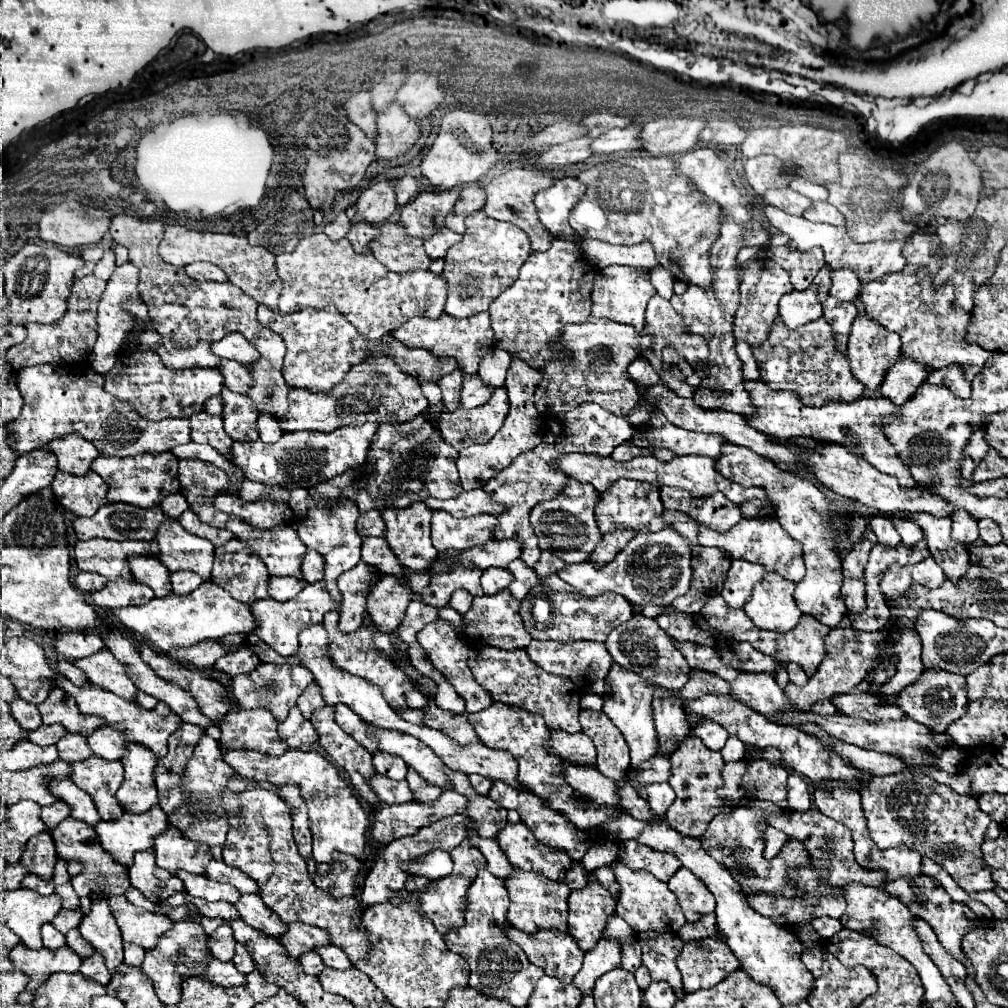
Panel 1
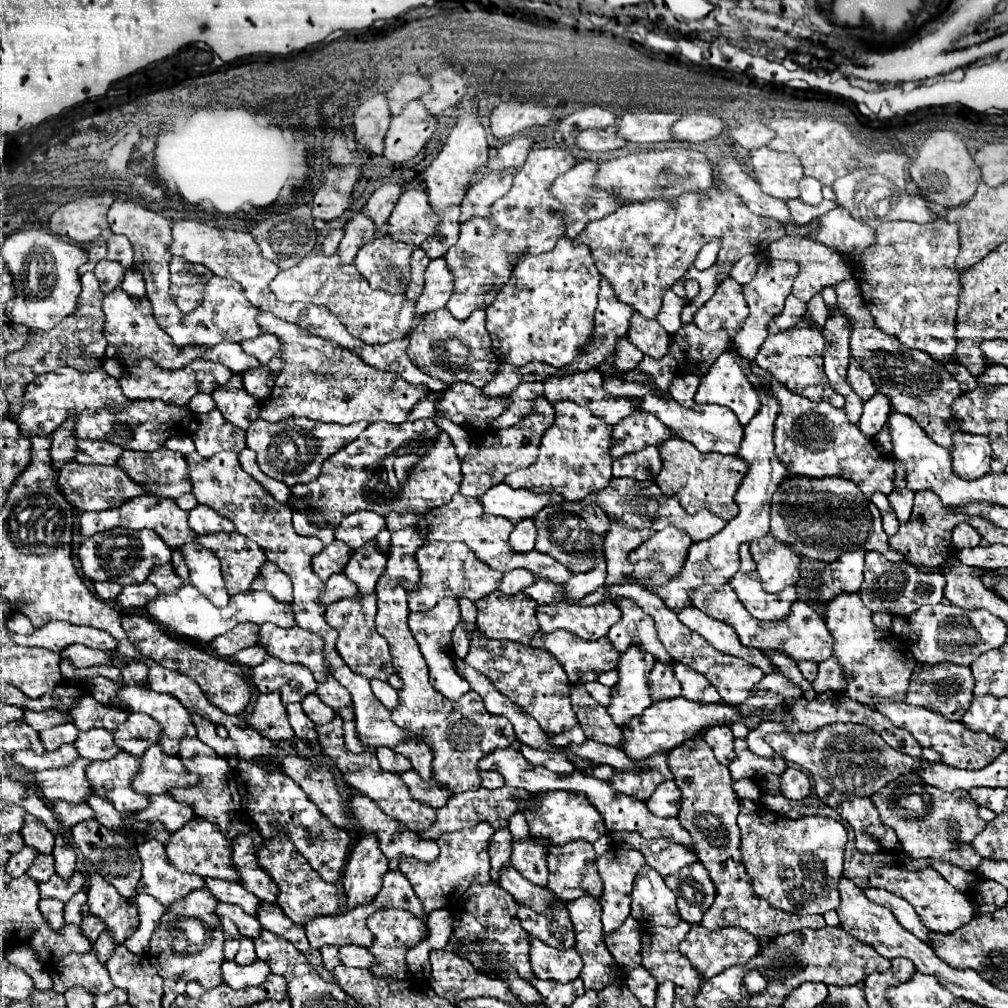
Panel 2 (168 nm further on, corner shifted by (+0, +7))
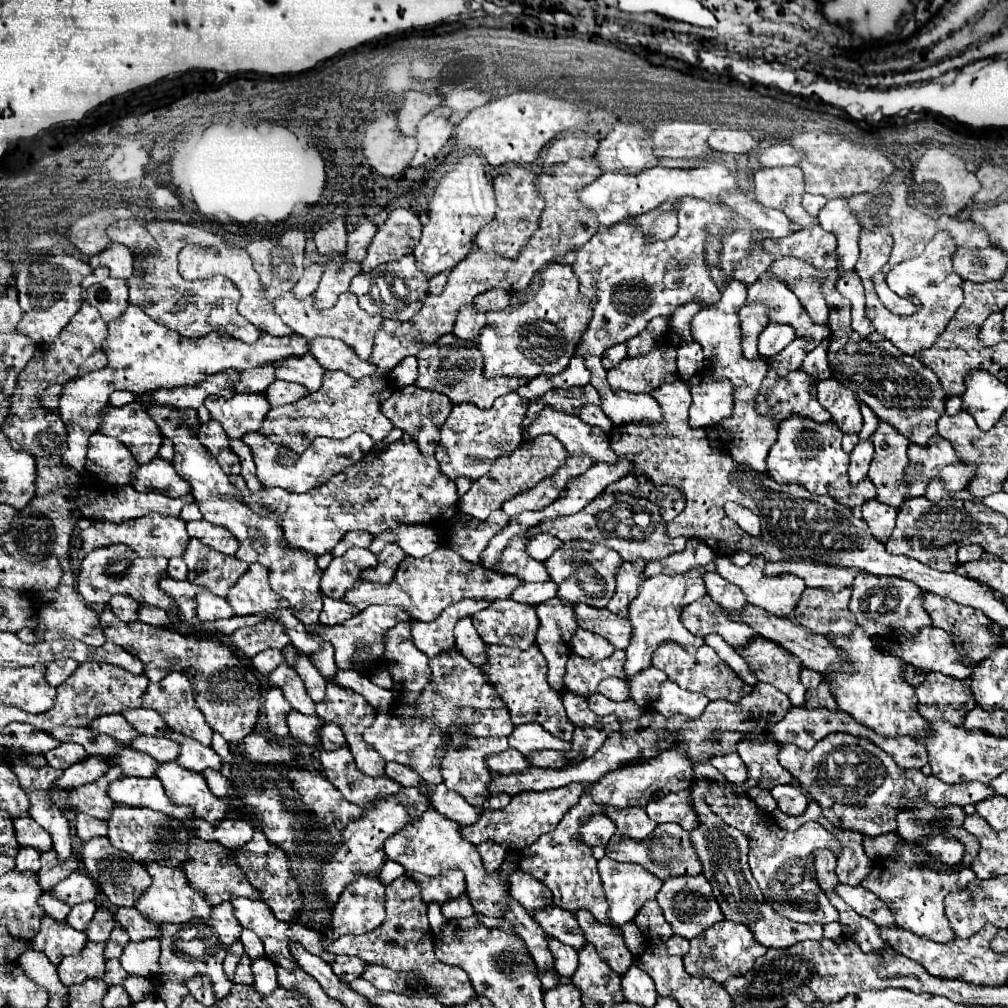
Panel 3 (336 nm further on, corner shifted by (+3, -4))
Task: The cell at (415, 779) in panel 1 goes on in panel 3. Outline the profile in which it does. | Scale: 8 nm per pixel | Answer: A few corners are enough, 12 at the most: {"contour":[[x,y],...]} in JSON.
{"contour":[[458,648],[430,660],[414,712],[364,740],[440,784],[446,738],[510,736],[506,704]]}

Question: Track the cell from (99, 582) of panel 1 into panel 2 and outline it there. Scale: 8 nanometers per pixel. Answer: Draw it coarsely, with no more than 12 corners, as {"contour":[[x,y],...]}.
{"contour":[[93,581],[93,589],[105,601],[121,593],[121,585]]}

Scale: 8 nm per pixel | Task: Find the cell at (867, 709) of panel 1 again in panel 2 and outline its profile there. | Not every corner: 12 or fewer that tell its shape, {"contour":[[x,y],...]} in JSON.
{"contour":[[877,701],[921,747],[959,769],[983,769],[1005,743],[929,709]]}

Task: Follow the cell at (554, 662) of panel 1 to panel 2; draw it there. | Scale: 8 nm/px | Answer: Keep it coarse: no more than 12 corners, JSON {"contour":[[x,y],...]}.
{"contour":[[567,631],[533,635],[571,683],[589,683],[617,667],[607,637],[585,641]]}

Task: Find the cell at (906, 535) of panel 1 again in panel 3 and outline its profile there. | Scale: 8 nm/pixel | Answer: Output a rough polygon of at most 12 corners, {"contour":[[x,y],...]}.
{"contour":[[884,420],[870,440],[876,498],[900,506],[908,440]]}

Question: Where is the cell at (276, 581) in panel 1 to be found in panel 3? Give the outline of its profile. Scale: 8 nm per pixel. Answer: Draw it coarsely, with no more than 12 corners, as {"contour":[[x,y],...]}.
{"contour":[[262,564],[230,588],[238,616],[288,608]]}

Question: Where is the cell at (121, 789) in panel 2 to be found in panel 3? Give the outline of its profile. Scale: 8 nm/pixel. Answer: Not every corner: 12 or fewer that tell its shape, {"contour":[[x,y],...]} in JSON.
{"contour":[[124,776],[110,784],[116,804],[148,806],[172,818],[196,820],[170,804],[158,778]]}

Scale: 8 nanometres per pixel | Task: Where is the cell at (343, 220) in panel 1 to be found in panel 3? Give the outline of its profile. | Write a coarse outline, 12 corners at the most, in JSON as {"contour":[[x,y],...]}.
{"contour":[[310,264],[292,288],[298,298],[310,296],[318,288],[322,268]]}

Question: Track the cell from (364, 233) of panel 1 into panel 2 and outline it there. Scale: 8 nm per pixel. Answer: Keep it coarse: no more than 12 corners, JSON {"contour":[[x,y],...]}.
{"contour":[[377,231],[355,265],[373,289],[405,293],[413,245]]}

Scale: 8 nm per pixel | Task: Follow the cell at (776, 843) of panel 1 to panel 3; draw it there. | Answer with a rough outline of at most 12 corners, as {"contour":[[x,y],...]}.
{"contour":[[710,782],[706,804],[750,842],[766,902],[794,922],[836,922],[814,850],[820,824],[782,830],[748,794]]}

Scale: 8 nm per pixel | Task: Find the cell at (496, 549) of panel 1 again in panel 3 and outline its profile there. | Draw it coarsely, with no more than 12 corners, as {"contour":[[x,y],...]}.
{"contour":[[550,534],[532,536],[526,552],[546,562],[562,542]]}

